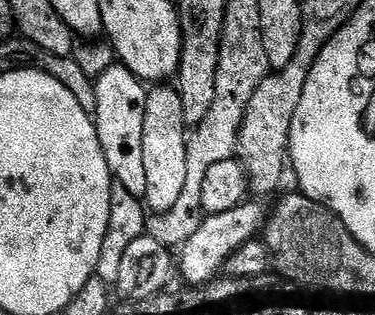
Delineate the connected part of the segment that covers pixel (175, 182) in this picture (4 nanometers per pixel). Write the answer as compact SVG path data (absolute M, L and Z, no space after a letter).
M157 84L147 93L143 116L143 169L147 172L147 192L144 205L154 215L175 208L187 184L187 127L183 120L183 100L172 85Z

